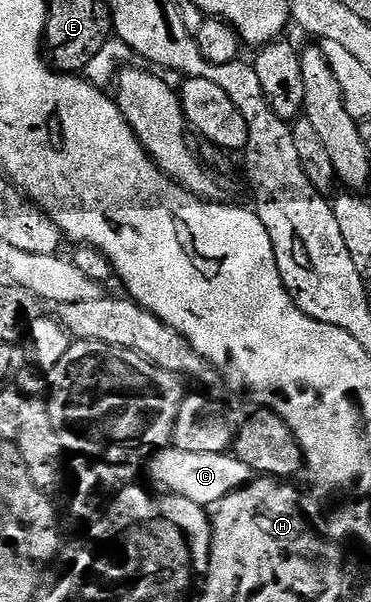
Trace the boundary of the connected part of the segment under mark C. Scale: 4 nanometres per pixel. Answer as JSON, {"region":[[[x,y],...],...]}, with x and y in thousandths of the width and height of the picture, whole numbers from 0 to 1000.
{"region":[[[469,739],[415,751],[396,772],[396,782],[407,787],[410,799],[420,802],[420,806],[415,804],[420,811],[442,812],[469,822],[493,822],[550,846],[596,832],[596,826],[650,812],[682,794],[682,784],[671,772],[660,772],[660,766],[650,766],[628,752],[609,756],[509,752],[509,746],[477,746]]]}

